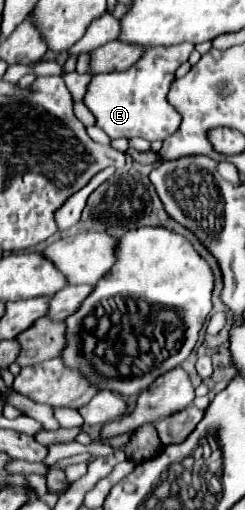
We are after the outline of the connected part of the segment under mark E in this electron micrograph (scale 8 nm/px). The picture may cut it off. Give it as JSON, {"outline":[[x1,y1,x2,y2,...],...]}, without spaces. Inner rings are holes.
{"outline":[[189,43,161,49,145,49,141,59,129,69,101,73,93,77,87,85,83,103,97,119,95,125,101,127,111,139,143,137,147,141,163,141,165,137,175,133,181,123,181,115,167,103,165,95,171,81,175,79,177,67,189,59,193,49,195,45]]}

